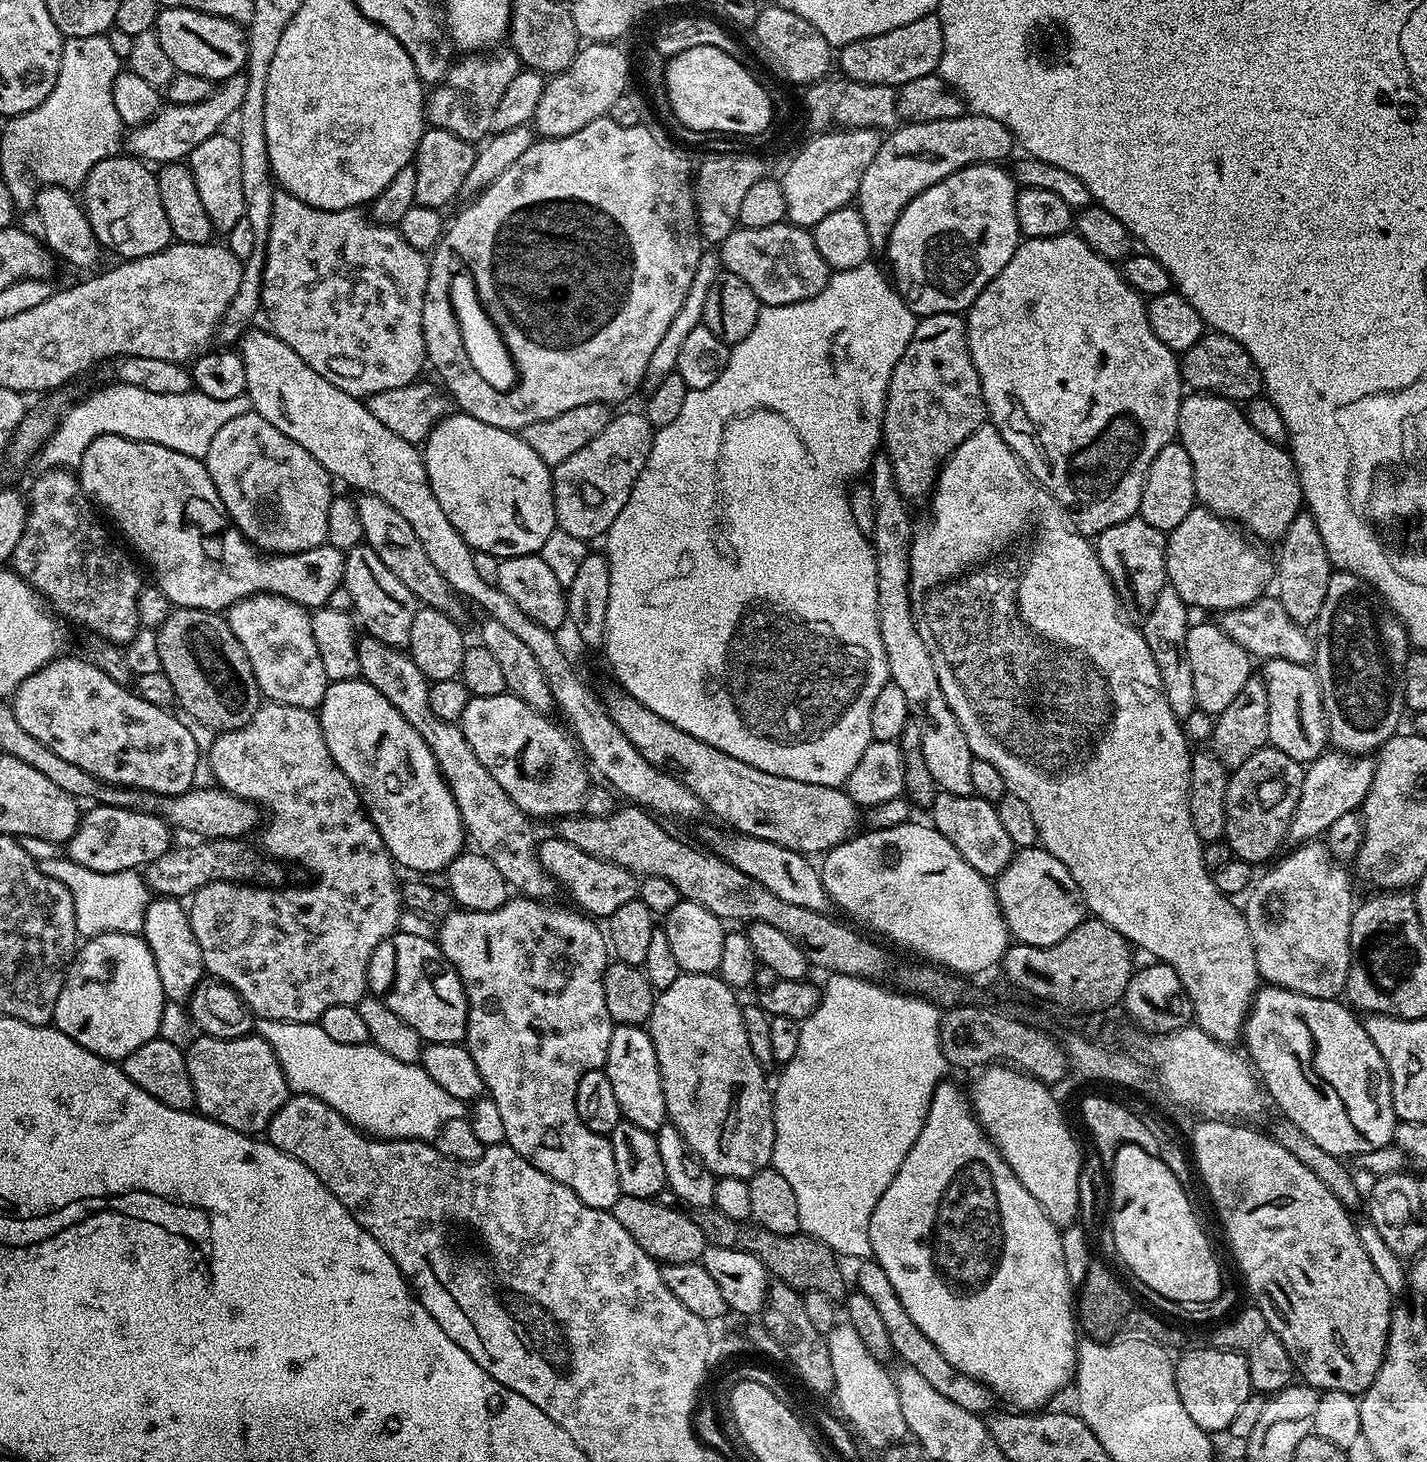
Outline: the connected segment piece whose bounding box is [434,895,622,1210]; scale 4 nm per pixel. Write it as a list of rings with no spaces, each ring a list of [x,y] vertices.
[[[517,895],[515,898],[508,899],[502,906],[498,906],[498,910],[489,912],[453,910],[439,921],[434,939],[439,944],[442,954],[452,963],[465,988],[465,996],[468,999],[468,1029],[465,1031],[463,1043],[467,1047],[470,1058],[474,1058],[474,1066],[478,1066],[478,1074],[482,1074],[482,1082],[487,1095],[498,1106],[502,1126],[506,1130],[505,1141],[515,1152],[522,1154],[522,1158],[526,1158],[530,1166],[542,1170],[542,1174],[554,1178],[554,1182],[562,1182],[562,1186],[574,1190],[574,1194],[578,1194],[578,1198],[582,1198],[586,1206],[610,1210],[614,1202],[618,1202],[618,1198],[622,1195],[618,1186],[618,1170],[614,1166],[612,1142],[608,1136],[598,1134],[584,1125],[582,1118],[578,1118],[578,1106],[576,1105],[578,1082],[582,1082],[582,1074],[603,1069],[610,1046],[610,1034],[614,1025],[610,1018],[610,1010],[606,1010],[606,994],[604,993],[604,971],[608,969],[610,963],[610,945],[601,925],[599,928],[596,925],[599,923],[595,919],[571,907],[568,907],[569,909],[555,908],[556,906],[552,902],[530,900],[527,896]]]

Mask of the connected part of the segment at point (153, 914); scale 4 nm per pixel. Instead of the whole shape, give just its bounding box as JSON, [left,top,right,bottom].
[142,898,206,1004]

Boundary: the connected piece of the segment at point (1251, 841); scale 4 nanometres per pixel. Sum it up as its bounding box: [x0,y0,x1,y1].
[1224,746,1305,866]

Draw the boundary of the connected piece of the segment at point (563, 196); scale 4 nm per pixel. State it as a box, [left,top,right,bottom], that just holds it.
[446,116,702,420]

